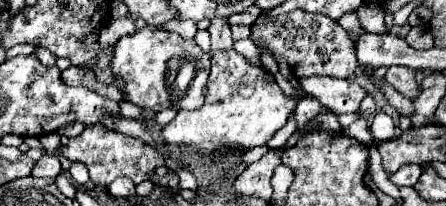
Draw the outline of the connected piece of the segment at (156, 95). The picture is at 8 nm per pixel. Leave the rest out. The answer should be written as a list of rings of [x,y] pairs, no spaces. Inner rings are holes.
[[[145,26],[131,36],[119,38],[119,42],[115,44],[115,56],[113,56],[111,68],[115,76],[123,78],[129,100],[141,106],[145,112],[161,112],[165,108],[195,110],[203,106],[207,76],[209,76],[209,54],[203,52],[203,58],[201,58],[201,50],[195,44],[195,40],[185,40],[175,32],[167,32],[155,26]],[[177,58],[185,58],[187,62],[195,64],[195,76],[189,82],[185,92],[177,90],[177,84],[175,84],[175,76],[179,70],[169,68],[169,62]]]

